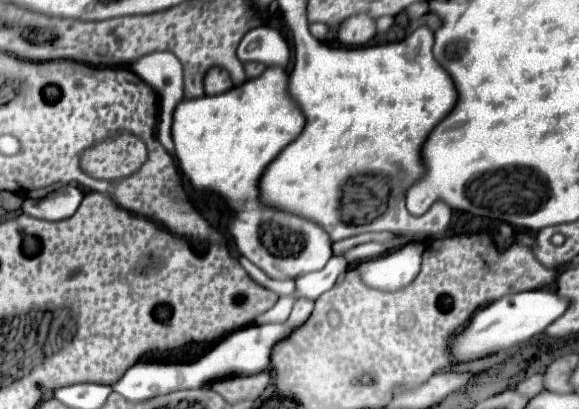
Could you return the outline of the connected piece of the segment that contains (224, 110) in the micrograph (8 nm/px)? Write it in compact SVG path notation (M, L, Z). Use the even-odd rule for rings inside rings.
M268 67L260 77L248 79L246 83L232 87L232 91L212 97L204 95L198 99L182 99L174 111L174 123L172 123L176 159L184 179L190 181L194 191L218 195L234 209L236 217L232 219L230 233L236 241L238 251L272 279L296 279L300 275L318 271L332 257L332 243L322 227L302 217L264 207L256 197L258 195L256 183L262 171L290 141L294 141L300 135L306 121L300 109L296 107L296 103L290 99L286 87L288 87L288 73L280 67ZM272 251L296 251L296 253L276 255Z

